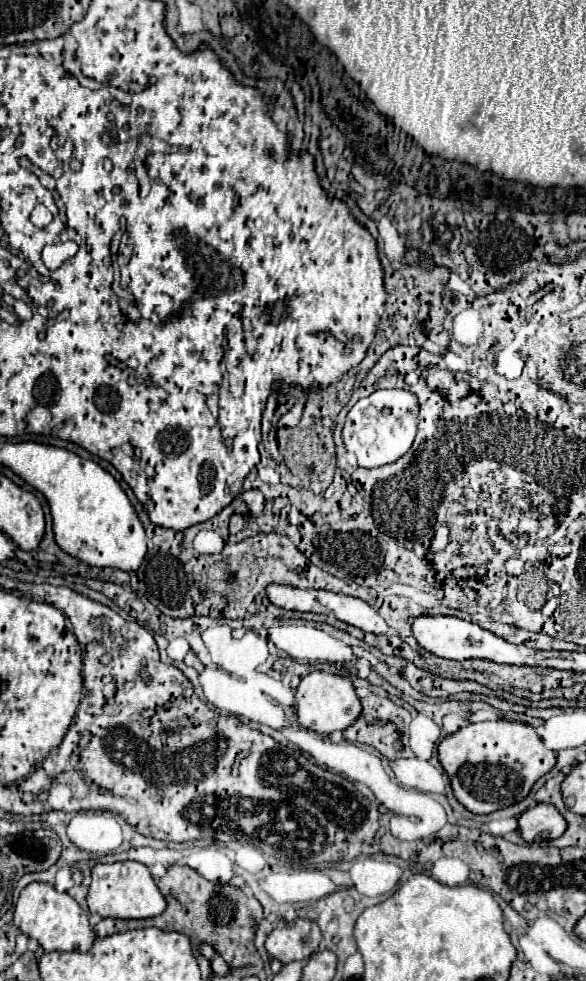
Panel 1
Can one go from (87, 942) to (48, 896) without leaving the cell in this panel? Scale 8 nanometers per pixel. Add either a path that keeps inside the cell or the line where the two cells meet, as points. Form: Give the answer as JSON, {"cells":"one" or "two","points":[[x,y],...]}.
{"cells":"one","points":[[80,929],[63,905]]}

